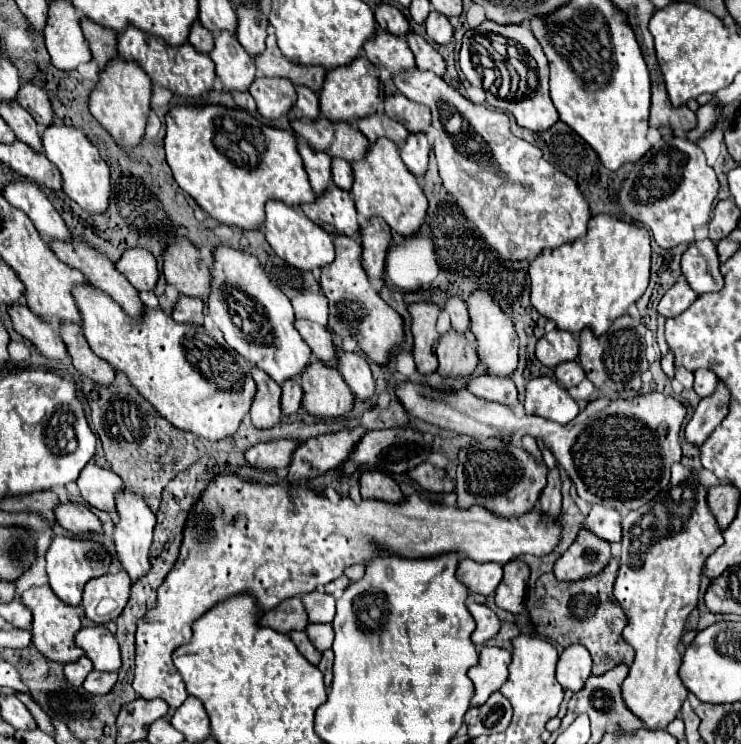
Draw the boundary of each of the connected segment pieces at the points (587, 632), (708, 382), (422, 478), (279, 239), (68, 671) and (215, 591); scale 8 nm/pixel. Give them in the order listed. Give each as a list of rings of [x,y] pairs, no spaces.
[[[613,559],[599,575],[575,583],[563,583],[557,581],[553,573],[545,573],[535,583],[535,599],[529,607],[531,627],[537,635],[543,635],[561,647],[567,647],[569,643],[581,643],[587,647],[593,657],[593,675],[603,675],[621,663],[633,663],[633,649],[621,639],[625,613],[611,593],[617,569],[617,559]]]
[[[697,369],[695,371],[695,385],[693,385],[693,389],[695,389],[695,393],[699,397],[713,395],[717,391],[717,383],[719,383],[719,379],[717,379],[717,375],[713,371],[709,371],[709,369]]]
[[[429,463],[417,465],[417,469],[411,469],[407,473],[409,479],[413,479],[421,489],[431,491],[431,493],[449,493],[453,491],[453,483],[449,481],[445,469],[437,469]]]
[[[267,201],[265,205],[265,237],[273,251],[285,259],[289,265],[301,269],[301,271],[311,271],[319,269],[323,265],[333,263],[335,259],[335,247],[333,247],[333,237],[325,233],[321,227],[317,227],[313,221],[309,221],[297,207],[289,207],[281,201]]]
[[[81,657],[79,661],[65,665],[63,671],[65,671],[65,677],[67,677],[67,681],[69,681],[71,685],[81,687],[83,681],[85,681],[85,677],[93,671],[93,665],[91,665],[91,661],[89,661],[87,657]]]
[[[219,475],[209,483],[203,497],[191,509],[183,533],[179,559],[165,577],[163,585],[157,589],[157,605],[137,625],[133,689],[143,699],[163,699],[173,709],[181,707],[187,699],[187,691],[179,671],[173,667],[171,655],[177,647],[189,643],[189,639],[193,637],[191,625],[197,621],[197,617],[205,615],[209,609],[213,609],[213,605],[229,597],[247,593],[255,599],[259,611],[265,613],[287,597],[305,595],[309,591],[315,591],[319,585],[325,585],[341,577],[345,567],[355,563],[367,563],[373,559],[373,555],[383,553],[409,559],[459,553],[475,561],[495,561],[499,565],[505,565],[507,561],[525,553],[547,555],[553,551],[561,535],[555,519],[543,519],[549,517],[543,517],[537,509],[525,513],[521,519],[501,519],[483,507],[457,509],[431,505],[423,501],[419,495],[411,495],[399,505],[369,499],[363,499],[361,505],[355,505],[349,497],[343,497],[337,505],[333,505],[325,495],[317,495],[305,485],[291,487],[291,491],[283,491],[281,485],[249,485],[237,479],[235,475]]]

